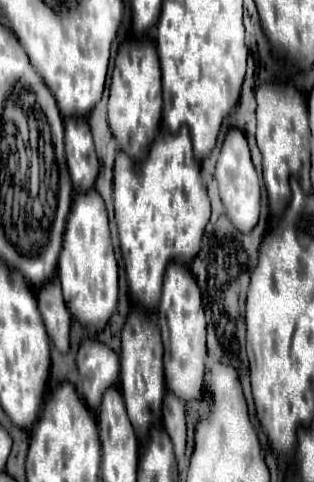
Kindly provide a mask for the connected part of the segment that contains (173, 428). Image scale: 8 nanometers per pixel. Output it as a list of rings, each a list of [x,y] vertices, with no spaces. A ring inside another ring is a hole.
[[[171,392],[165,394],[163,400],[163,426],[169,434],[177,460],[183,460],[185,444],[187,444],[187,414],[185,414],[185,402],[181,402]]]

